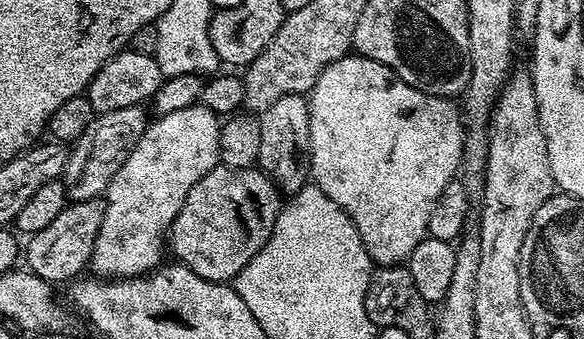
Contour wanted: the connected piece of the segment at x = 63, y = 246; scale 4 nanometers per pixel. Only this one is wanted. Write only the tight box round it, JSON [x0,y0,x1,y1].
[26,199,104,285]

